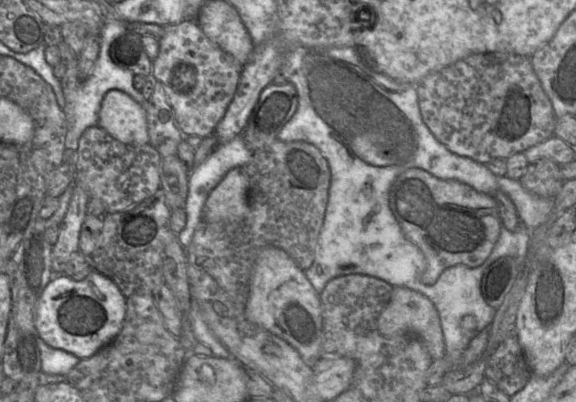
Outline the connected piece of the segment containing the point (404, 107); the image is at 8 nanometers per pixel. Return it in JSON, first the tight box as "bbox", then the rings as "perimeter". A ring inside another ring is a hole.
{"bbox":[277,47,554,368],"perimeter":[[[295,47],[287,51],[286,54],[284,55],[280,70],[286,77],[287,81],[295,86],[298,95],[298,105],[294,115],[282,127],[282,129],[278,133],[277,139],[282,142],[302,141],[314,145],[315,147],[318,148],[318,150],[321,152],[323,157],[326,159],[331,173],[329,196],[328,196],[328,203],[325,211],[324,222],[321,227],[321,231],[317,240],[313,263],[309,268],[304,270],[305,276],[307,277],[310,284],[312,285],[312,287],[314,288],[314,290],[318,295],[320,295],[320,293],[325,288],[326,284],[331,279],[349,274],[362,274],[362,275],[376,277],[390,284],[392,287],[402,286],[423,294],[434,304],[434,306],[438,311],[442,333],[444,337],[445,357],[447,357],[449,362],[452,364],[453,368],[458,367],[463,352],[469,345],[472,338],[475,336],[476,332],[480,332],[484,329],[488,329],[496,313],[496,310],[494,310],[486,303],[486,301],[484,300],[481,294],[481,280],[484,272],[493,262],[495,262],[496,260],[502,257],[511,257],[515,259],[521,265],[521,270],[522,270],[522,266],[524,265],[527,256],[530,234],[532,233],[532,231],[534,231],[540,225],[544,224],[549,219],[549,216],[554,209],[554,198],[545,198],[538,196],[534,193],[531,193],[528,190],[526,190],[518,180],[508,178],[506,175],[504,176],[494,175],[486,167],[485,164],[476,162],[469,157],[460,156],[458,154],[451,152],[445,145],[443,145],[434,137],[434,135],[431,133],[427,125],[424,123],[419,108],[416,85],[410,83],[401,83],[384,74],[371,70],[361,61],[361,59],[359,58],[358,54],[356,53],[353,47],[329,47],[323,49]],[[411,168],[422,169],[442,180],[456,180],[458,182],[461,182],[463,184],[472,187],[473,189],[481,193],[492,194],[493,192],[498,190],[504,192],[510,198],[511,202],[514,204],[516,208],[519,217],[519,227],[515,231],[509,231],[506,229],[505,226],[502,225],[499,238],[492,252],[480,266],[476,268],[469,268],[464,265],[456,265],[446,269],[439,276],[436,283],[434,283],[433,285],[423,284],[420,280],[420,277],[424,272],[426,266],[424,255],[417,246],[415,246],[404,236],[401,227],[390,208],[390,190],[392,188],[393,183],[405,170]],[[466,315],[472,315],[476,318],[477,321],[476,331],[466,331],[461,327],[462,318]]]}

